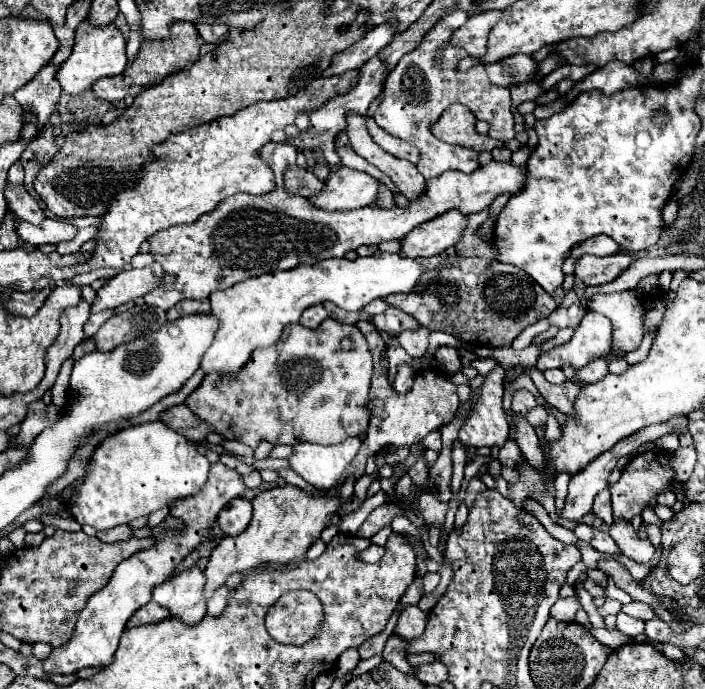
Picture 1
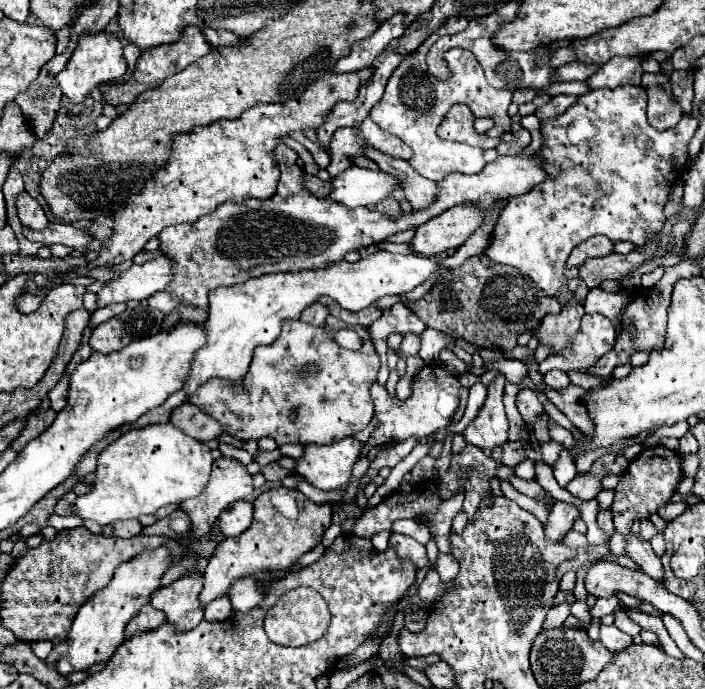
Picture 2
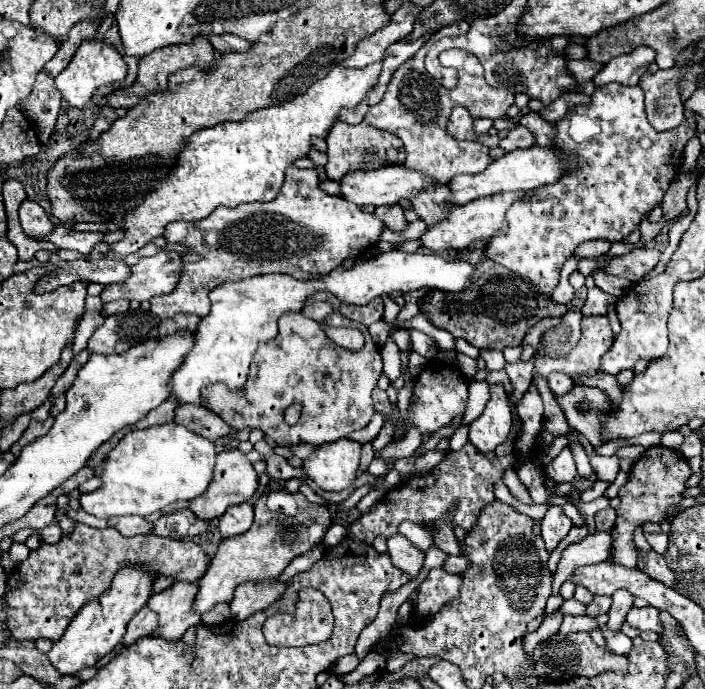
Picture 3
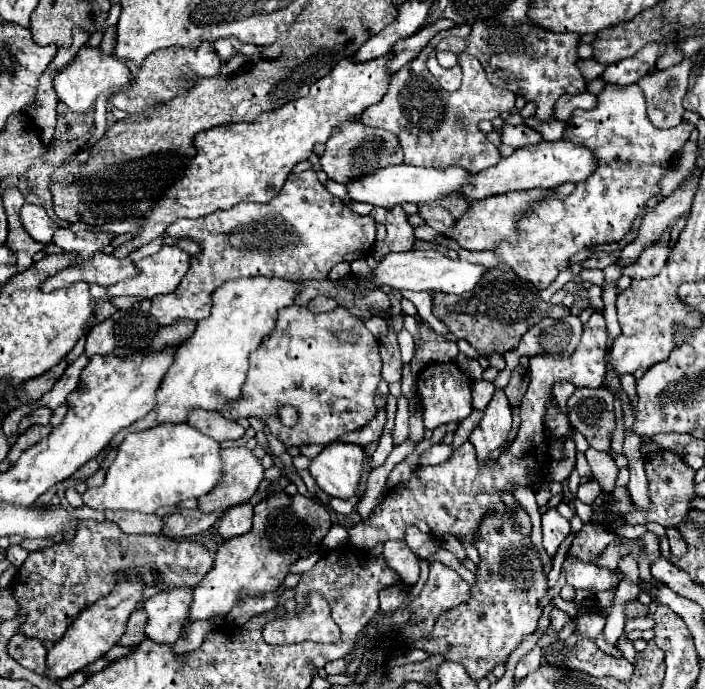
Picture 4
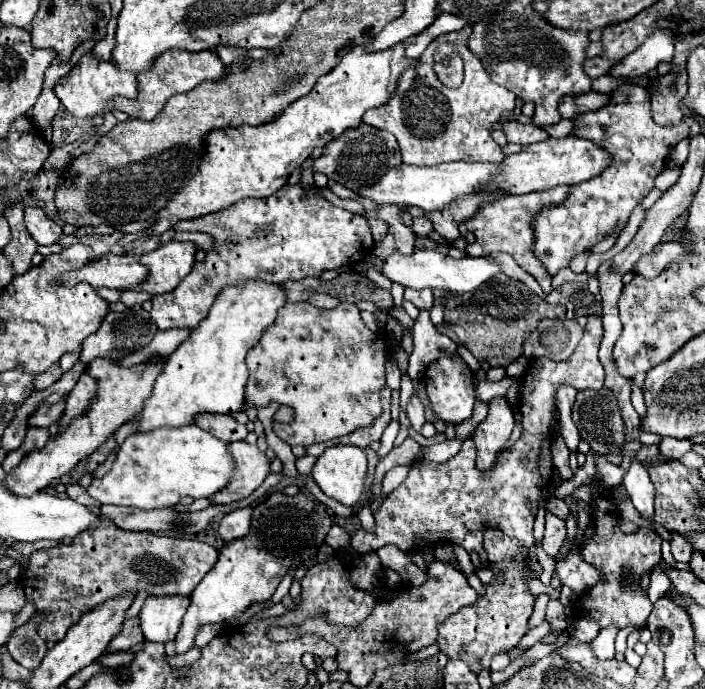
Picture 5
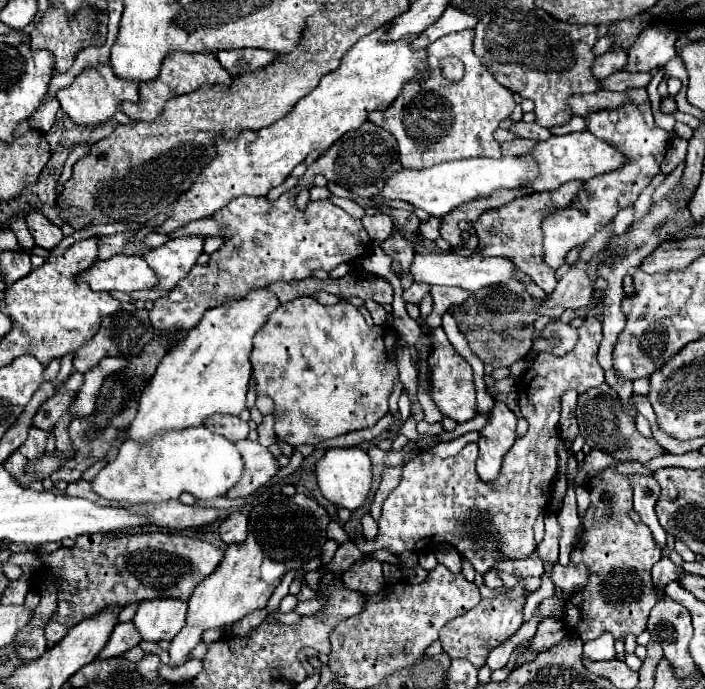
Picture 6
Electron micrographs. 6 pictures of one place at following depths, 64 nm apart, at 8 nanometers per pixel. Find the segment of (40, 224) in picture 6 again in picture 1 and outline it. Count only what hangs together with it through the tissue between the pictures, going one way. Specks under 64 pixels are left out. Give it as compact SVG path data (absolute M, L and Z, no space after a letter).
M6 184L4 188L4 198L8 202L8 208L24 222L32 222L38 224L40 220L44 220L44 212L40 208L40 204L26 192L26 188L22 184L14 186L14 184Z

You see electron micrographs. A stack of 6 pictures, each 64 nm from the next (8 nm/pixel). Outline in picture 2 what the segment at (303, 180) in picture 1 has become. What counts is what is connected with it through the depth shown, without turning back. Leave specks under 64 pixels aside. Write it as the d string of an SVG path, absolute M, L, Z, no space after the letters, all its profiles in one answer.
M306 176L304 178L304 188L316 196L326 196L330 194L330 182L320 180L318 176Z

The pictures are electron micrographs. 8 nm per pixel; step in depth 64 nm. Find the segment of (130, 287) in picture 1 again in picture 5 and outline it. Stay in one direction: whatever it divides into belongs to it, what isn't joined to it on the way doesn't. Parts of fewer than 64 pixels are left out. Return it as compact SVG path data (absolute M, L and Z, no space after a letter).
M168 242L148 254L142 254L138 260L148 268L148 276L142 284L132 286L130 290L148 294L172 292L194 266L194 252L196 246L190 242Z

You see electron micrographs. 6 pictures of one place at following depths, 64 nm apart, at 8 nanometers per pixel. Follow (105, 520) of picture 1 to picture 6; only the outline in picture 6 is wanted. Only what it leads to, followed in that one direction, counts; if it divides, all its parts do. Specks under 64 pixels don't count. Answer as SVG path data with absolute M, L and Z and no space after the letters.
M208 428L170 430L150 438L148 444L126 440L120 446L118 458L92 480L92 490L106 498L130 504L160 504L166 500L178 500L182 492L190 492L196 498L224 496L244 470L244 460L232 442L224 436L212 434Z

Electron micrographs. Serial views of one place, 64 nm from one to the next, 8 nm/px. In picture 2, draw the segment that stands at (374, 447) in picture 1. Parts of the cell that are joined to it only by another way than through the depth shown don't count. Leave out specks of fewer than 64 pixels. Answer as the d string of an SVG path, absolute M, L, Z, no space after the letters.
M424 366L412 386L412 394L402 402L396 396L390 396L384 386L378 382L372 386L372 402L374 402L374 416L378 420L378 426L374 428L368 444L370 446L382 446L382 444L396 444L404 442L408 438L426 438L438 432L440 428L446 428L452 422L452 416L458 408L458 394L460 394L460 382L454 374L450 374L444 366Z

